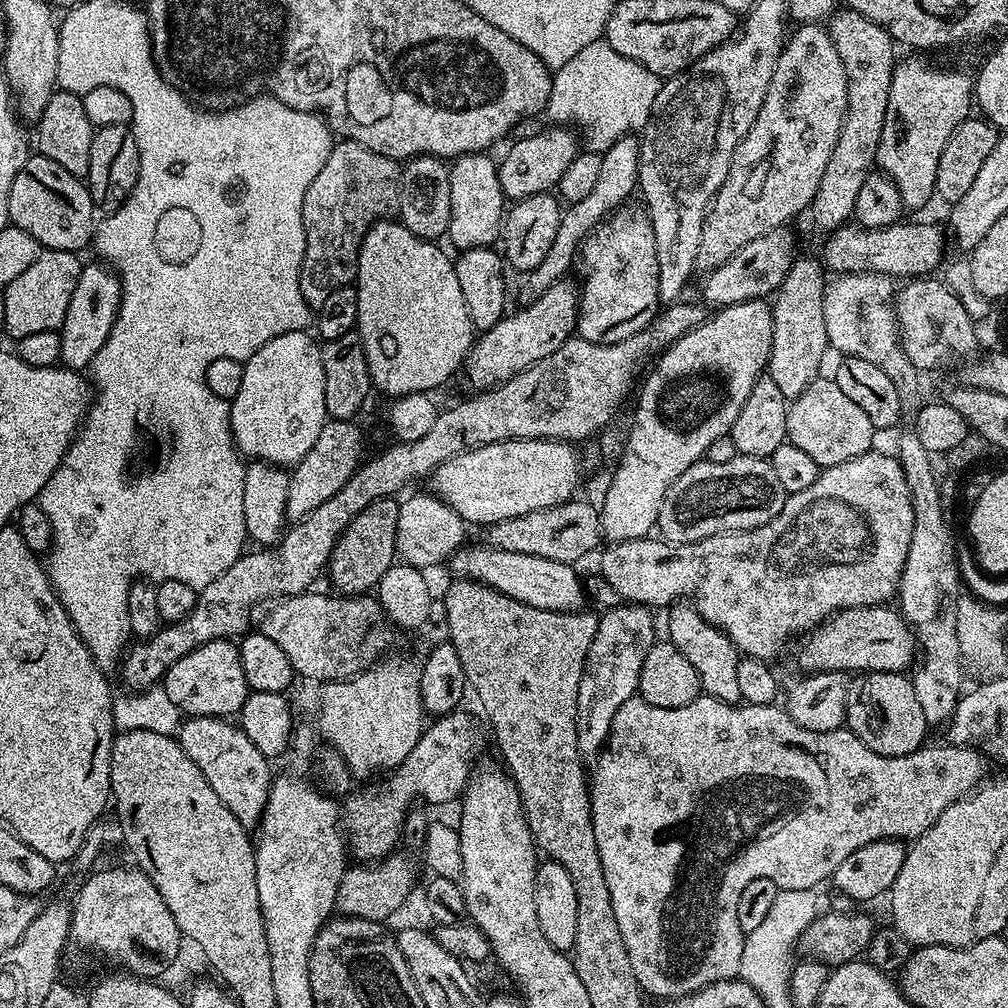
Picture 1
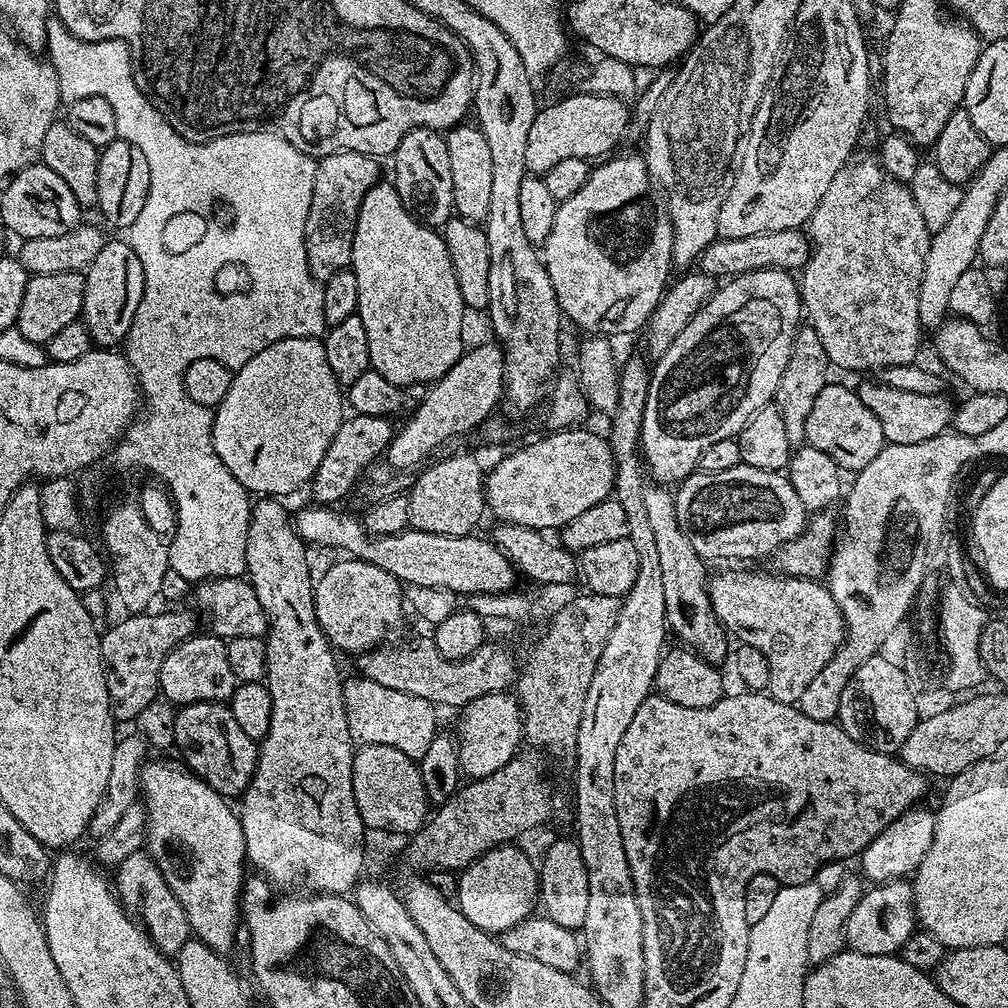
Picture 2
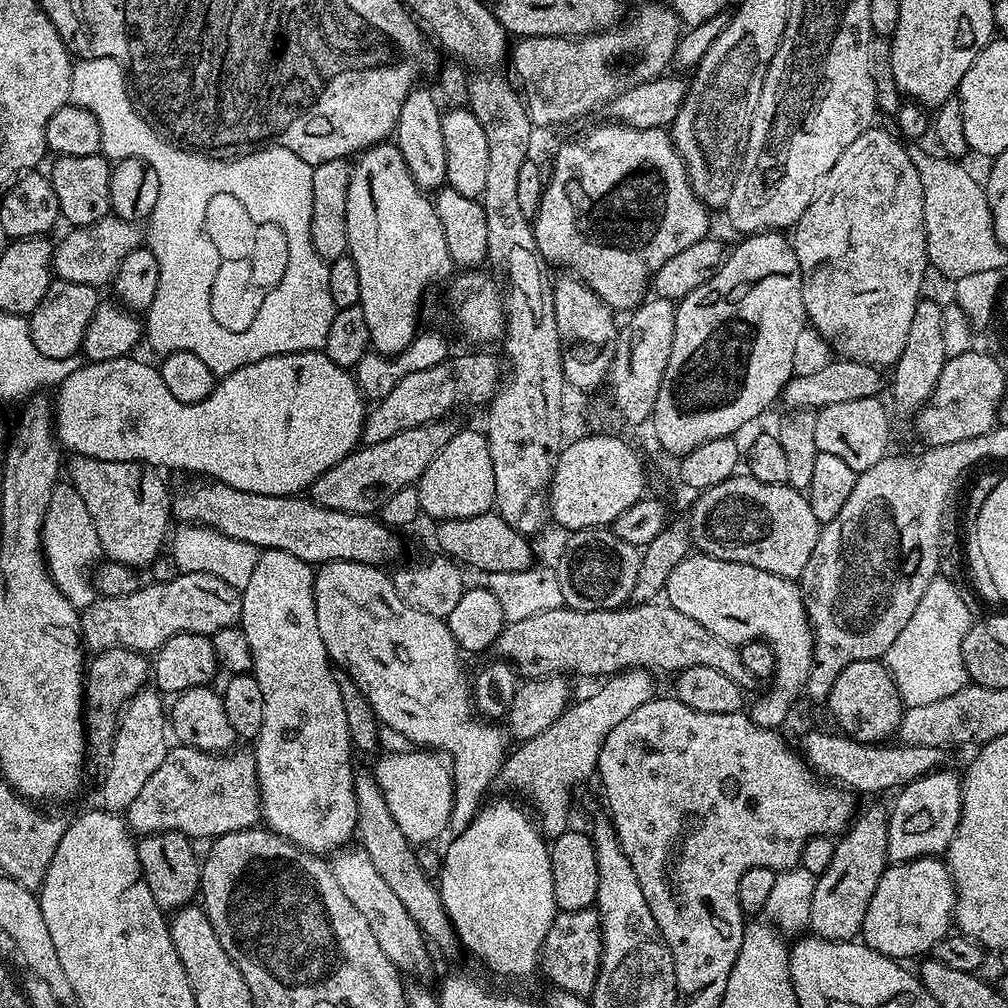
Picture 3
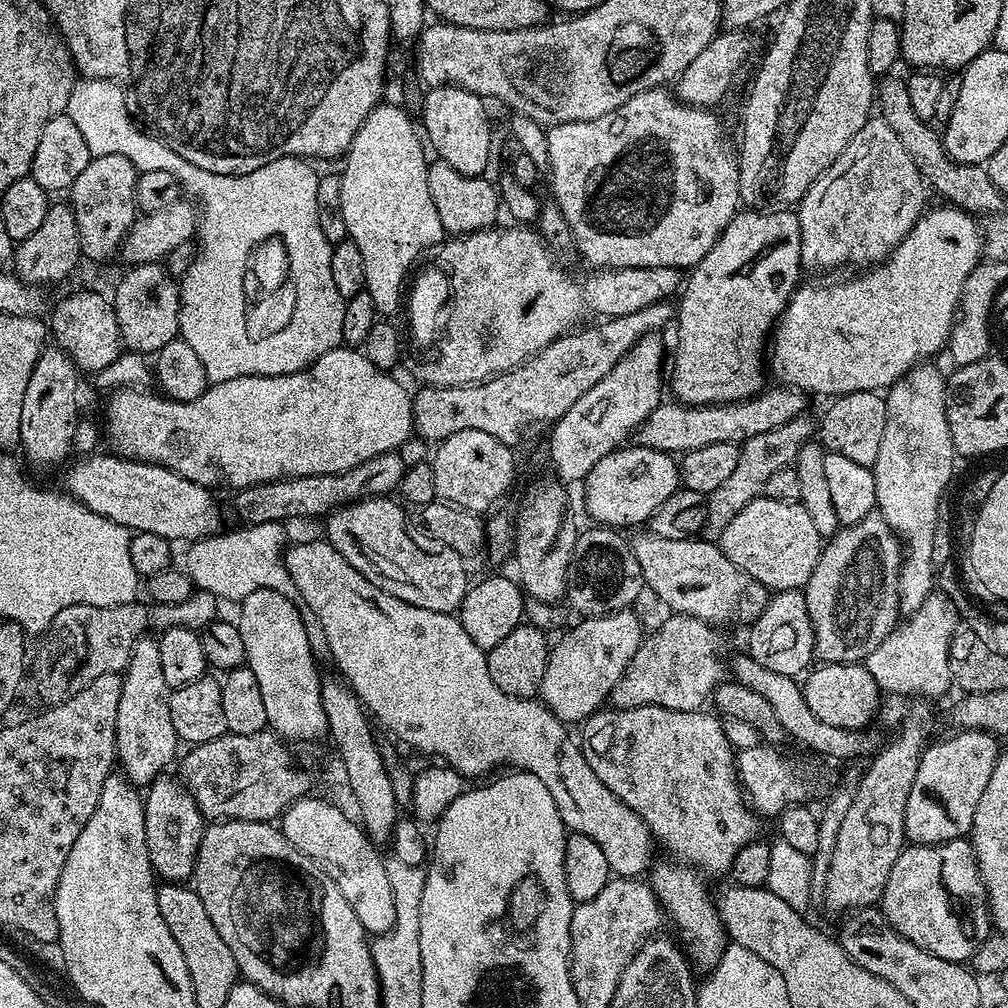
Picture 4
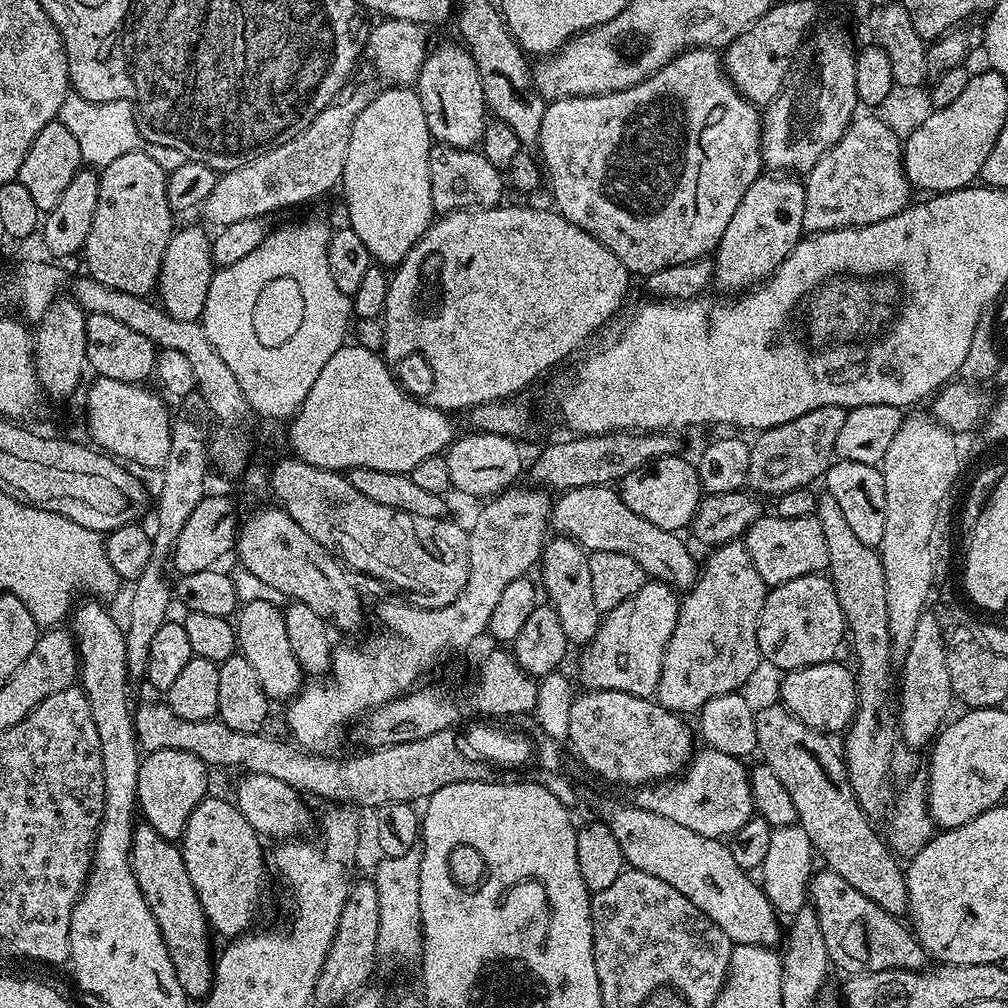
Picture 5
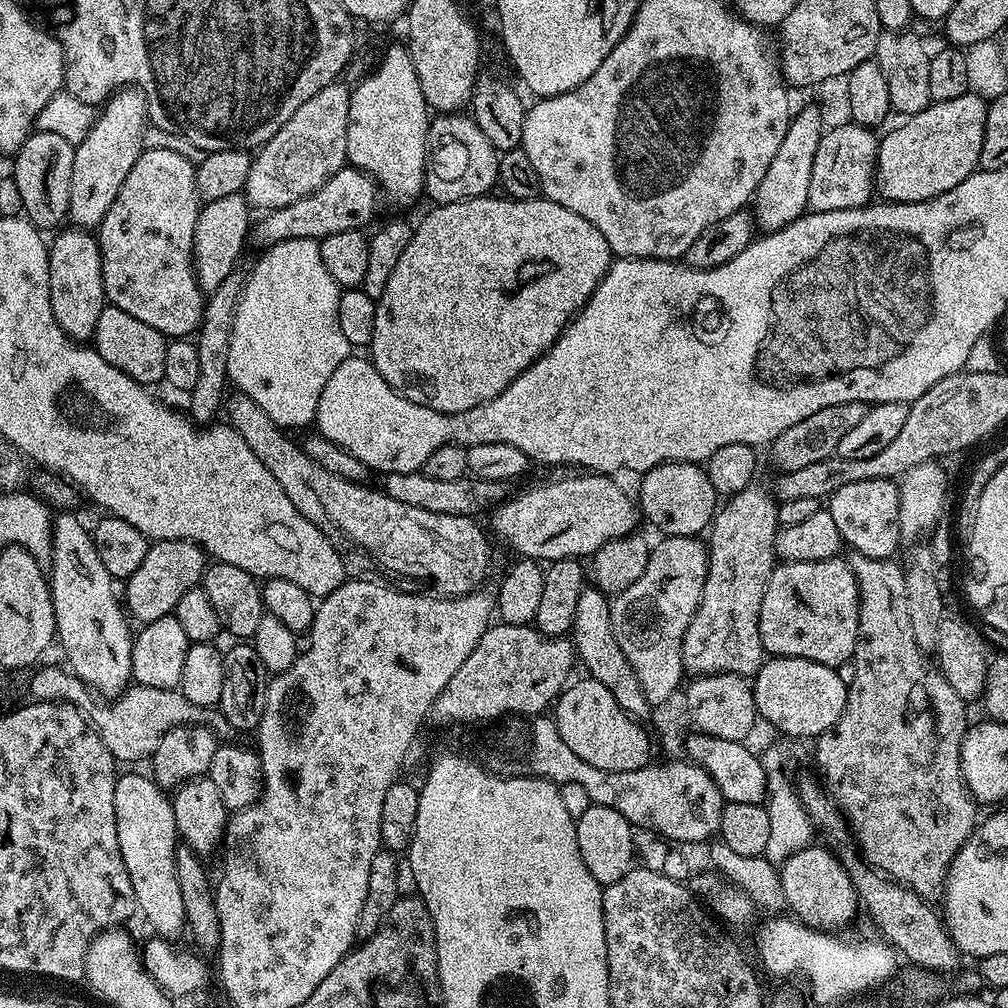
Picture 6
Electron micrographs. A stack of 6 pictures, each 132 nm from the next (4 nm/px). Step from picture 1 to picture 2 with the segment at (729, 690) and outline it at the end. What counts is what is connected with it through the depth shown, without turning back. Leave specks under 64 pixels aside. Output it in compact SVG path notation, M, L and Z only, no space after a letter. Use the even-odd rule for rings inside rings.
M664 486L645 487L646 514L650 518L650 526L654 529L654 542L658 542L658 563L662 566L662 594L666 594L666 624L677 636L679 643L685 649L691 650L697 656L701 656L707 664L723 665L730 656L730 644L728 648L729 633L726 631L720 619L714 614L712 603L708 597L708 585L710 583L710 572L707 572L706 561L690 546L690 538L680 526L678 526L678 514L676 513L675 495Z

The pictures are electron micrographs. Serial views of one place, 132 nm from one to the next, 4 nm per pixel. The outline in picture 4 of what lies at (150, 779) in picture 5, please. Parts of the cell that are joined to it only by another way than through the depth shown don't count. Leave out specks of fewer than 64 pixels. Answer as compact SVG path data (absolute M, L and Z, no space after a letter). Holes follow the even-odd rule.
M168 775L157 776L143 793L146 846L152 871L161 881L184 882L196 869L196 855L204 837L206 818L183 783L175 775Z

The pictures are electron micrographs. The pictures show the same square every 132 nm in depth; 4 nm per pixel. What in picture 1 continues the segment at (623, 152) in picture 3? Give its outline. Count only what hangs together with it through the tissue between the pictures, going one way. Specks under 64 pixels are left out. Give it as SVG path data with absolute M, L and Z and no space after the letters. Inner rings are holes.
M621 206L589 233L582 245L582 260L588 267L584 276L584 285L578 288L578 315L576 326L579 339L595 344L617 344L634 334L643 332L658 315L661 307L658 294L658 250L654 250L654 230L652 220L643 207L628 208Z

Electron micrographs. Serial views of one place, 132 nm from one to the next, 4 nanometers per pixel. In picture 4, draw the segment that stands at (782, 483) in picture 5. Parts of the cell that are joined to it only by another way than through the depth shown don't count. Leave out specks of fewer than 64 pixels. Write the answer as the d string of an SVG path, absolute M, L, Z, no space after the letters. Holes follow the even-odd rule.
M802 414L786 426L778 426L778 430L766 430L766 434L758 434L755 438L750 438L746 443L739 445L738 466L722 481L722 486L718 490L707 493L702 505L705 521L712 524L711 535L719 538L724 533L726 526L730 524L730 518L742 510L742 506L748 506L759 496L764 495L766 481L776 474L778 470L793 467L796 463L798 450L809 443L814 436L814 424L807 420L807 415Z

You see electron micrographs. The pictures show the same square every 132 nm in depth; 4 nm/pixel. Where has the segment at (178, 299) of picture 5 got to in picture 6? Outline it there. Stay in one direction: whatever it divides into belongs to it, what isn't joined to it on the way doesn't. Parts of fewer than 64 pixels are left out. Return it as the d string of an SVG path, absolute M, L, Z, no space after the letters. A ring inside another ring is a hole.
M243 195L210 200L201 207L194 230L192 262L196 265L196 280L205 294L218 290L228 275L237 271L236 259L239 258L240 251L246 248L249 239L248 212L250 213L250 205Z

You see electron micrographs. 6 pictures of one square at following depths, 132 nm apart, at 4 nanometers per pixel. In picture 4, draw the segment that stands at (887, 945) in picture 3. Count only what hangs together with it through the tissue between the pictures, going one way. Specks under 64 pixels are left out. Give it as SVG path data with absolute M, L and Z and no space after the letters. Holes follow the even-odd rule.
M967 839L945 844L912 844L898 854L894 870L878 905L885 920L902 938L922 946L938 958L971 961L978 946L993 931L988 892L976 868L976 856Z

